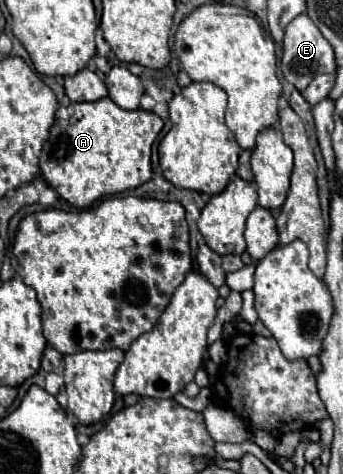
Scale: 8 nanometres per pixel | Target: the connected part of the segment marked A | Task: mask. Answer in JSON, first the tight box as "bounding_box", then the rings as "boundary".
{"bounding_box":[40,98,164,208],"boundary":[[[110,98],[96,102],[72,102],[56,116],[72,116],[68,126],[54,124],[40,154],[44,180],[72,206],[90,208],[104,196],[132,190],[152,178],[152,142],[164,122],[154,112],[124,110]]]}

